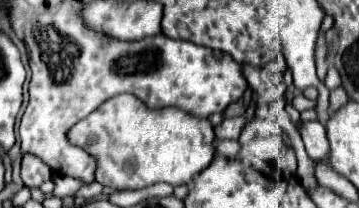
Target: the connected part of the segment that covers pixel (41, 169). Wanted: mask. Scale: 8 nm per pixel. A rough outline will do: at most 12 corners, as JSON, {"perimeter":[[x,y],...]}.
{"perimeter":[[34,155],[22,159],[22,181],[40,187],[52,179],[50,167]]}

